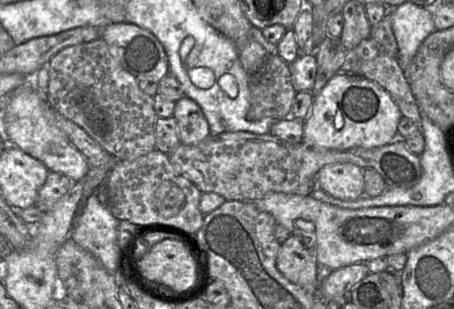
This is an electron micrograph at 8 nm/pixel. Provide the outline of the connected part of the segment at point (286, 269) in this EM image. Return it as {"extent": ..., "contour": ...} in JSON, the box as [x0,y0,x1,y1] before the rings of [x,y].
{"extent":[276,234,318,293],"contour":[[[291,234],[281,244],[276,266],[292,283],[318,293],[315,253],[304,245],[299,236]]]}

